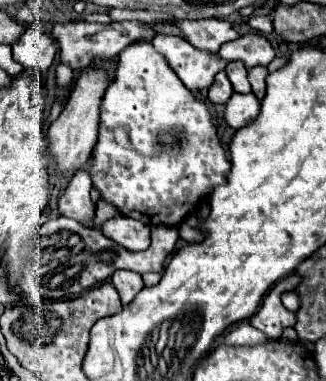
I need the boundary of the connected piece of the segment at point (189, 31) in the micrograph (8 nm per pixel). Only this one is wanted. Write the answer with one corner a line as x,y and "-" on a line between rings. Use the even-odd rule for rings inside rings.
203,18
203,20
169,20
169,24
177,26
183,36
199,50
217,52
223,42
235,40
239,34
225,20

